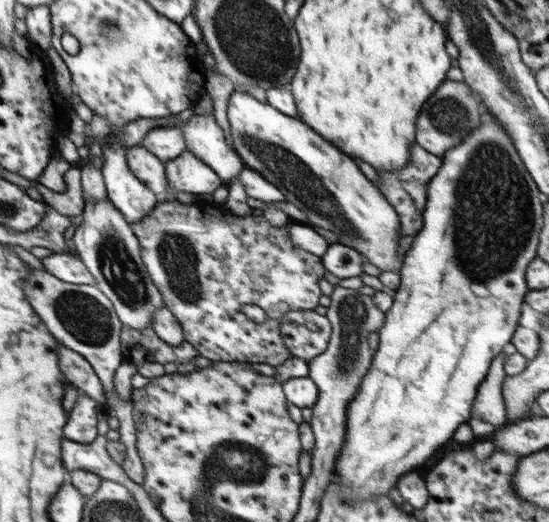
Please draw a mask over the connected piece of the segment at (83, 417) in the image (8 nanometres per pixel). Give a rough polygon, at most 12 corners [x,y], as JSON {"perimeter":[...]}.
{"perimeter":[[79,389],[66,422],[68,440],[90,444],[96,434],[98,402]]}

